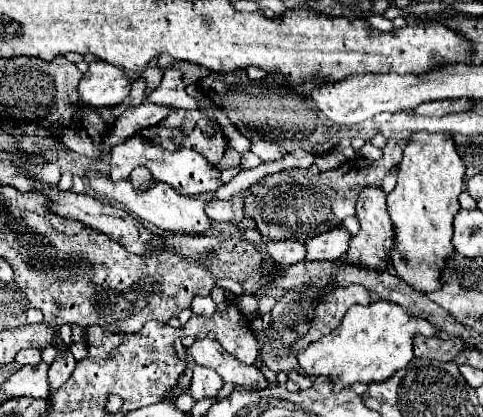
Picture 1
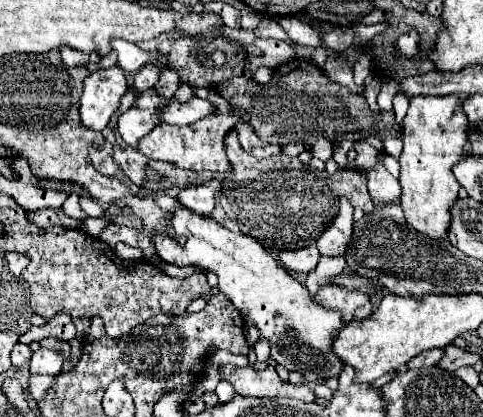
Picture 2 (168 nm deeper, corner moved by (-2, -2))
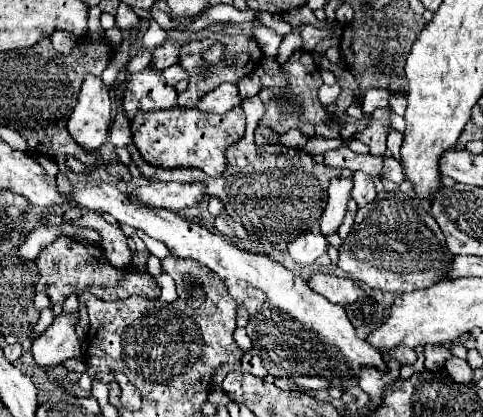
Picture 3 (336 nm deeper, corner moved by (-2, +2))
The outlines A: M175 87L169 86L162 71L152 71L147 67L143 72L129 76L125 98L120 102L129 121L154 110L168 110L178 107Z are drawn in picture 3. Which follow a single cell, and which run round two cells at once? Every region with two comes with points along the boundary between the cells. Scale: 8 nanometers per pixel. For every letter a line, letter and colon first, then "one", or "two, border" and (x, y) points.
A: one

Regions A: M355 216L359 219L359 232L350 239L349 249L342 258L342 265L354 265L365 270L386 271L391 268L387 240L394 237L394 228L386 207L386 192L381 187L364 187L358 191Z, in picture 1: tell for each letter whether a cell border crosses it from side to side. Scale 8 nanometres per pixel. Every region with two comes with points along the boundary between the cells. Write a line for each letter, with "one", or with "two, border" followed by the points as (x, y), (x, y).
A: one

